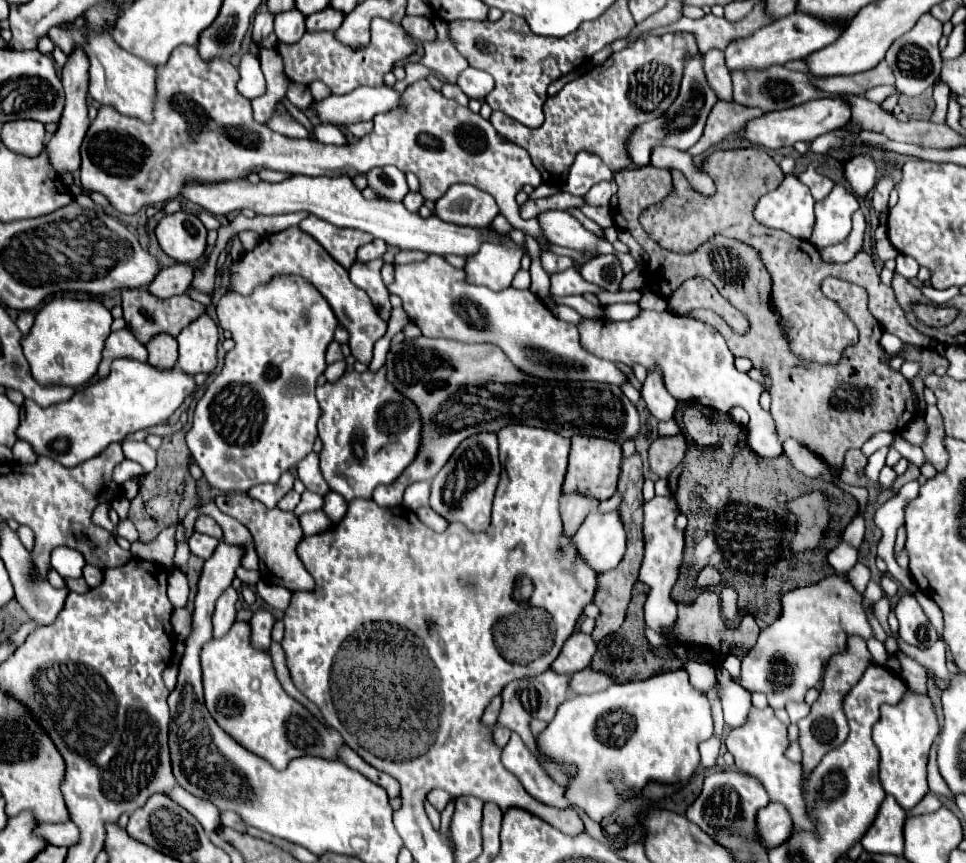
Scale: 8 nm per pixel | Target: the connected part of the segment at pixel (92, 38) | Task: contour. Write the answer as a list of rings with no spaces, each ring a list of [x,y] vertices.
[[[71,24],[53,26],[49,38],[57,48],[81,48],[89,60],[89,96],[99,104],[111,104],[125,116],[135,116],[143,122],[151,122],[151,104],[155,96],[155,68],[141,58],[125,52],[115,44],[111,34],[93,32],[85,26],[73,28]]]

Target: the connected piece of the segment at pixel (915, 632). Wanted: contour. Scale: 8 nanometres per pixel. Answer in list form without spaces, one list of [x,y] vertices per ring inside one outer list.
[[[913,594],[901,596],[895,606],[895,614],[899,618],[898,634],[906,643],[921,647],[920,642],[927,642],[927,646],[931,646],[939,640],[937,630],[931,626]]]

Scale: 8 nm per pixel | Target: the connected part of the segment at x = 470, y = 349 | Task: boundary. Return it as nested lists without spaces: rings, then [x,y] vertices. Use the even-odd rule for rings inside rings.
[[[413,338],[403,340],[401,344],[393,344],[387,354],[387,382],[401,392],[405,398],[409,398],[421,416],[421,446],[417,450],[415,460],[403,470],[403,474],[387,486],[379,486],[373,492],[373,500],[379,506],[399,506],[403,500],[403,492],[407,486],[419,480],[433,480],[435,474],[443,468],[443,464],[449,460],[449,456],[455,452],[455,448],[465,440],[467,436],[475,432],[499,432],[503,426],[509,424],[529,424],[537,428],[547,428],[553,432],[559,432],[565,438],[571,438],[577,434],[585,436],[599,436],[609,440],[623,442],[629,438],[635,438],[639,434],[641,422],[639,412],[631,404],[631,400],[619,390],[615,384],[599,384],[599,382],[559,382],[559,380],[539,380],[533,376],[527,376],[515,368],[511,368],[507,356],[499,352],[499,348],[491,344],[461,344],[455,340],[443,340],[443,338]]]

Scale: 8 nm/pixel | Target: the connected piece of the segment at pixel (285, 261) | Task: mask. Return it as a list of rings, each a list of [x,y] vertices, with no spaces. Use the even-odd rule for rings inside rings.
[[[293,226],[283,232],[261,238],[261,242],[253,250],[245,252],[245,256],[241,260],[233,262],[229,292],[251,294],[251,290],[255,286],[271,280],[271,276],[277,276],[277,274],[299,274],[299,276],[307,278],[327,298],[333,312],[337,314],[337,320],[349,330],[349,346],[351,346],[351,354],[355,356],[355,360],[359,360],[363,364],[371,362],[373,344],[385,336],[387,322],[381,320],[381,316],[379,316],[377,308],[373,306],[371,298],[367,296],[367,292],[363,292],[361,288],[355,288],[355,284],[351,284],[349,272],[341,264],[337,264],[329,256],[329,252],[317,240],[313,240],[313,236],[303,232],[299,226]]]

